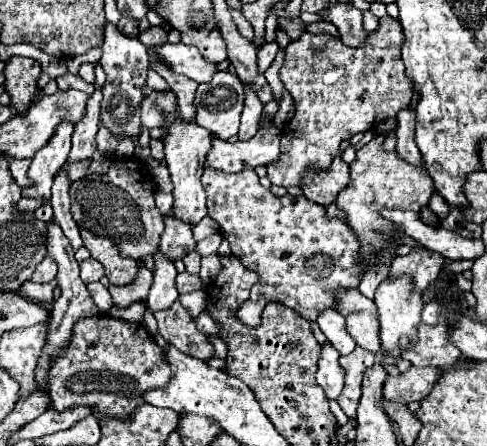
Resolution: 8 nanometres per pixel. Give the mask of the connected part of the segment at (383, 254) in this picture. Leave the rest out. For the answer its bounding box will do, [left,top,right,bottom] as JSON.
[337,135,433,271]

